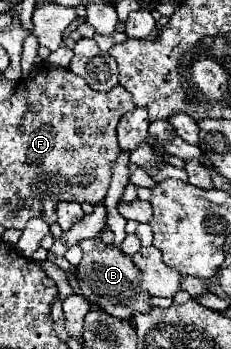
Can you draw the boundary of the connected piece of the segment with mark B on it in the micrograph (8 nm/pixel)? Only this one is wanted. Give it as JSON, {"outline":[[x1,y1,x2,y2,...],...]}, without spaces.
{"outline":[[101,239,79,241,79,247,83,249,83,259,77,267,79,285,81,285,81,295,89,303,101,307,105,313,119,319,131,319,135,313,147,313,151,309,149,305,151,297,139,287,139,271,129,255,121,253,115,245,105,245]]}

